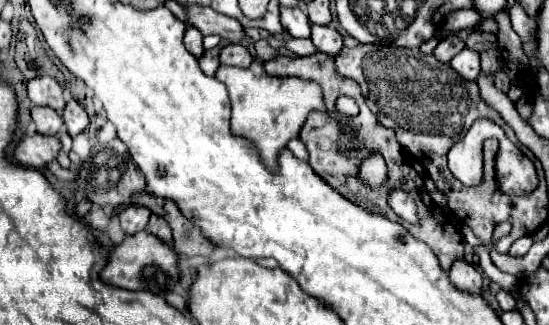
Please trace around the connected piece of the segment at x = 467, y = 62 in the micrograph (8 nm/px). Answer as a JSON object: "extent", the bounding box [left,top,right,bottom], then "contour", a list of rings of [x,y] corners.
{"extent":[450,49,480,81],"contour":[[[462,49],[452,61],[450,61],[452,69],[456,69],[464,79],[472,81],[480,75],[480,53],[472,51],[472,49]]]}

